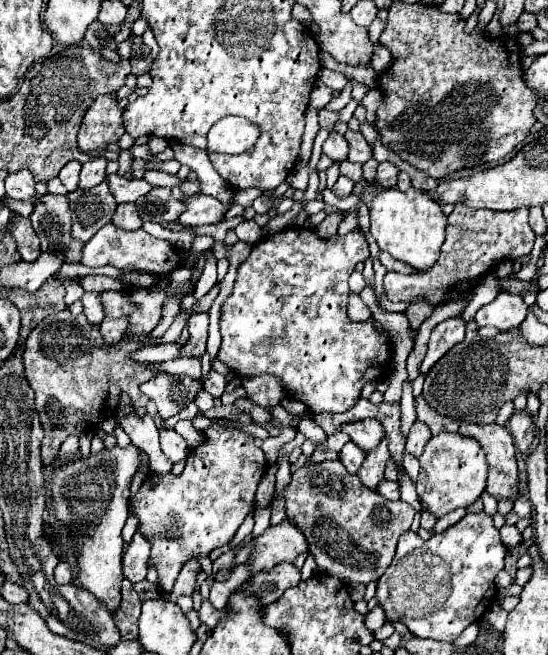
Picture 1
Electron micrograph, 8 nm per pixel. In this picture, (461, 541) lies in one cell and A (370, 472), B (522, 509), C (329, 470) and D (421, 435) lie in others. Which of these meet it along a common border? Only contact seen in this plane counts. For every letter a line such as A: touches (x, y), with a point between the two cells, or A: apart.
A: apart
B: apart
C: touches (394, 554)
D: apart

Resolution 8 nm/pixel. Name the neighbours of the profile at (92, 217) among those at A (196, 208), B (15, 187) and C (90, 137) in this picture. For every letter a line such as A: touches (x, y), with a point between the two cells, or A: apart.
A: apart
B: apart
C: apart

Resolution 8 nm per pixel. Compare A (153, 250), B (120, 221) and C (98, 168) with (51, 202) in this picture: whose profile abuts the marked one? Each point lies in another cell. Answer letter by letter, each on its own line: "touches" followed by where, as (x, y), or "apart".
A: touches (81, 252)
B: apart
C: apart

